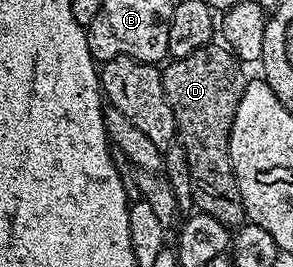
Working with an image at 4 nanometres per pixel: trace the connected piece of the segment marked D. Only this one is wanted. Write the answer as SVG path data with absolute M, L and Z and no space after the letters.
M209 44L203 46L190 56L173 59L161 69L163 94L174 112L178 143L186 152L189 162L190 176L199 192L193 193L192 204L199 213L214 216L224 226L239 228L245 225L244 201L238 188L238 180L234 176L234 168L230 160L230 128L233 127L234 113L241 103L242 94L248 83L245 67L234 54L223 45Z

